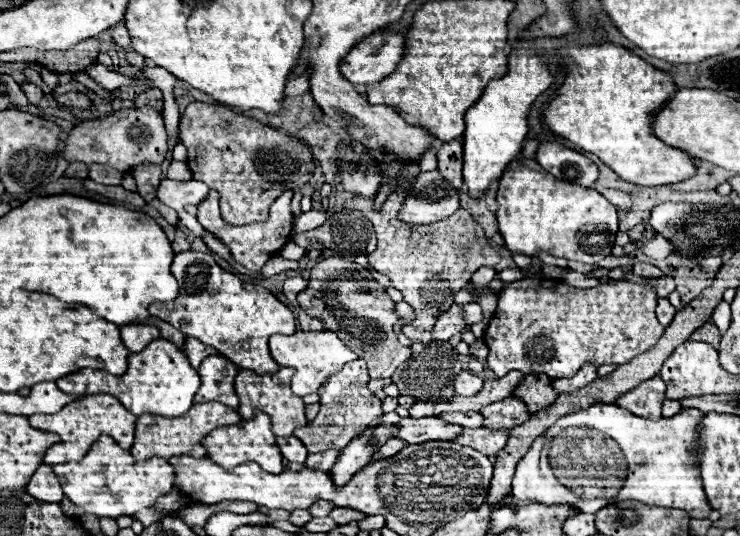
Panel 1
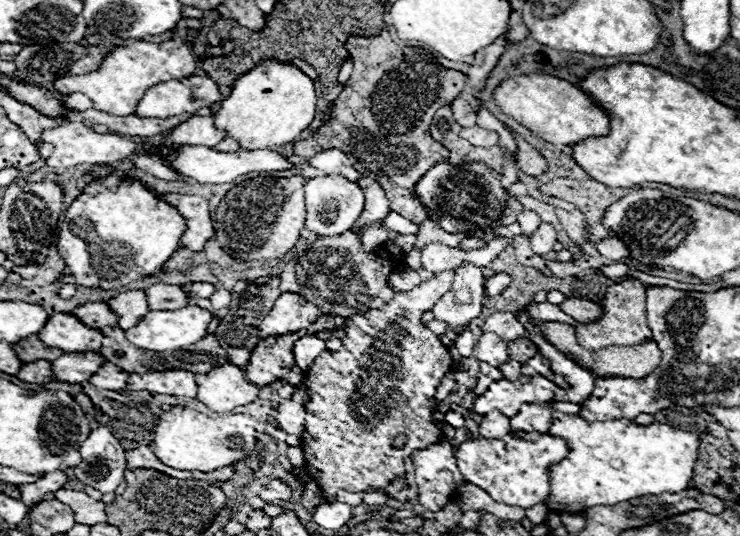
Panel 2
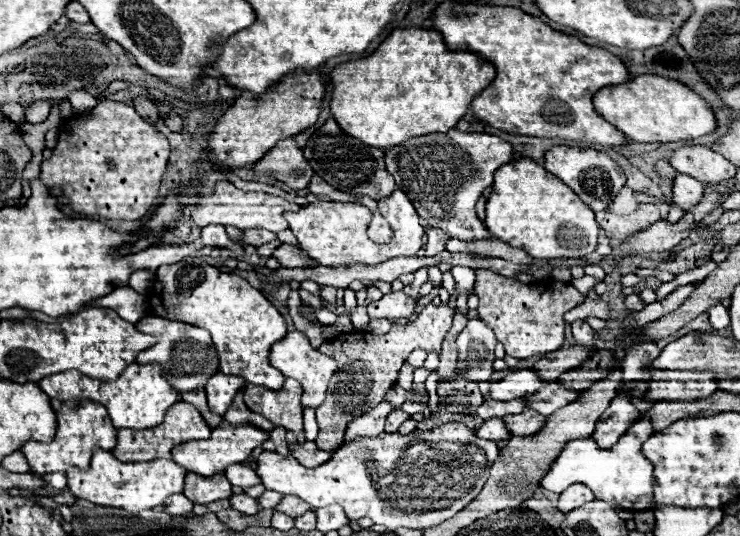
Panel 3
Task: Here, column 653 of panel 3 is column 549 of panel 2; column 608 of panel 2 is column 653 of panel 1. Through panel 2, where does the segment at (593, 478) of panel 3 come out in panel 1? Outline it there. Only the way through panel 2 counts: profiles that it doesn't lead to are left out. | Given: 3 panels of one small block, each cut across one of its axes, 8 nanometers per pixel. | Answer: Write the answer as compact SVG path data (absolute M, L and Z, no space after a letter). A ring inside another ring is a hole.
M592 404L592 406L586 408L586 410L574 410L574 412L566 414L566 416L562 416L560 420L556 420L554 426L550 426L542 436L538 436L538 438L534 440L532 448L528 450L528 454L518 462L516 474L514 474L514 480L512 480L512 496L518 498L518 500L524 500L524 502L526 502L526 500L544 502L544 504L560 504L560 502L564 502L564 504L572 504L572 506L576 506L580 512L588 512L588 514L596 514L600 508L604 508L604 506L608 506L608 504L614 504L614 502L638 500L638 502L644 502L644 504L650 504L650 506L664 506L664 508L678 508L678 510L684 510L690 518L708 518L708 514L712 512L712 506L710 506L710 502L708 502L708 498L706 498L706 492L704 492L704 488L702 488L700 468L698 468L698 460L700 460L700 458L696 458L696 454L698 454L698 444L696 444L696 442L698 442L698 424L702 422L702 418L704 418L704 412L700 412L700 410L682 410L682 412L676 414L674 418L648 420L648 418L634 416L630 410L620 408L620 406L616 406L616 404ZM554 460L566 460L566 464L562 466L564 470L560 470L560 464L554 462ZM570 466L578 466L578 472L574 472L574 474L578 474L580 478L584 478L582 484L588 484L588 488L590 488L590 486L592 486L592 488L602 488L602 490L608 490L608 488L610 488L610 490L616 490L616 496L600 494L600 498L580 498L578 494L572 492L570 486L564 486L564 482L562 482L566 470L572 470Z

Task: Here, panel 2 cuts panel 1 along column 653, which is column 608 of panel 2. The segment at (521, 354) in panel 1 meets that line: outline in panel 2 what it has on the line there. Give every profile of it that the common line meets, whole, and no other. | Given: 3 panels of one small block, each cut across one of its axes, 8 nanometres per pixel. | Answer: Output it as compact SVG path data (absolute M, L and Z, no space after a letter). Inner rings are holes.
M638 278L624 280L606 290L604 298L604 318L598 324L578 324L576 338L584 350L596 352L608 346L638 346L644 340L652 340L652 330L646 324L646 286Z

